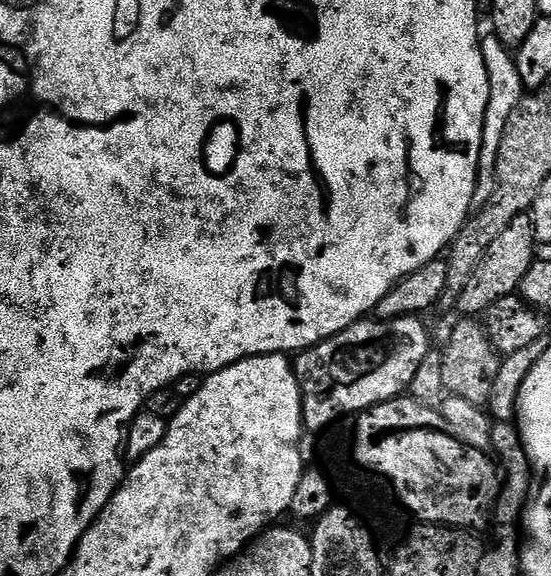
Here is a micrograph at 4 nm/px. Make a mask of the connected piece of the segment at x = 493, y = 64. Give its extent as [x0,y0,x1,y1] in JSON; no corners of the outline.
[471,35,526,211]

